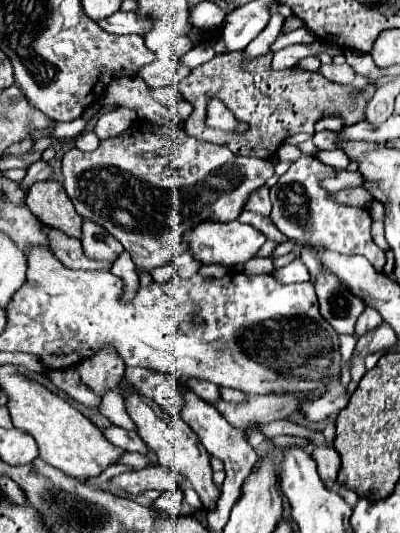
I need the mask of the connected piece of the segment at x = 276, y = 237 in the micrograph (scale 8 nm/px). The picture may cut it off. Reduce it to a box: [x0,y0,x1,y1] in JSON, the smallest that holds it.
[238,210,290,244]

